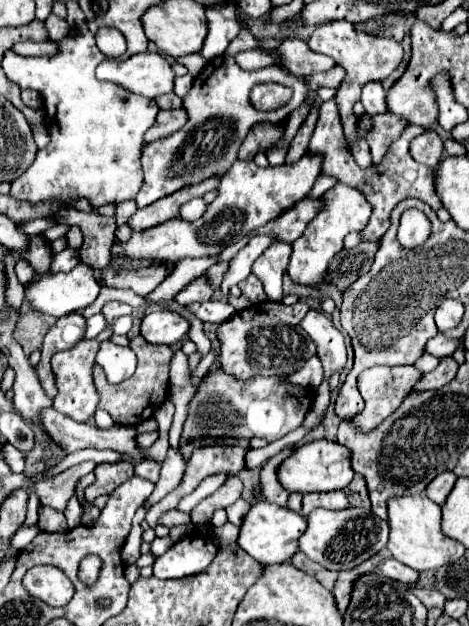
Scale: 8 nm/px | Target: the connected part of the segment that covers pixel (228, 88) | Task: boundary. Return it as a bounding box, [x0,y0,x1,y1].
[136,56,346,208]

